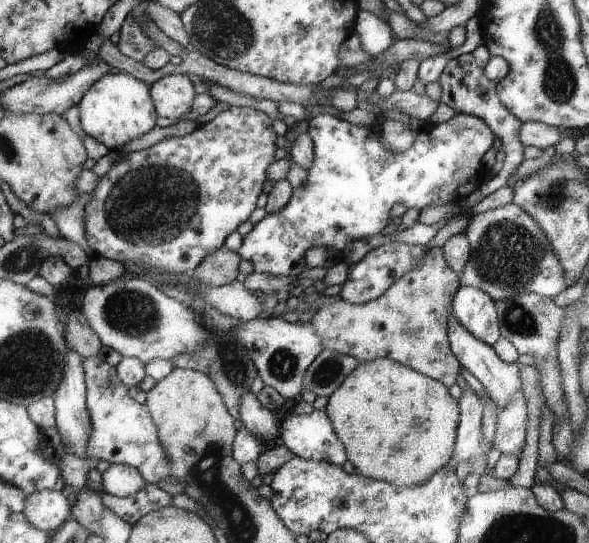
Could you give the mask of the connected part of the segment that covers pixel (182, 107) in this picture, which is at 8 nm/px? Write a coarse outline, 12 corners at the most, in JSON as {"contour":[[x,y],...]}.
{"contour":[[190,76],[150,85],[159,116],[178,121],[199,94]]}

